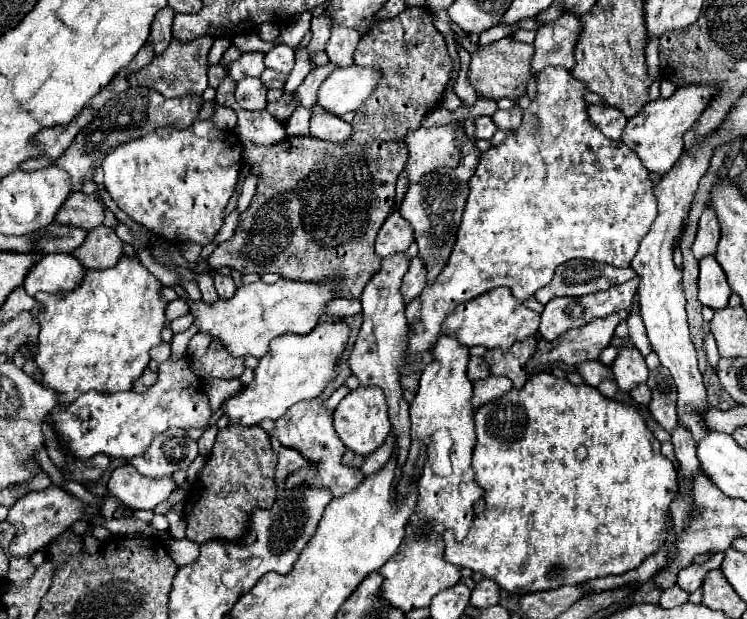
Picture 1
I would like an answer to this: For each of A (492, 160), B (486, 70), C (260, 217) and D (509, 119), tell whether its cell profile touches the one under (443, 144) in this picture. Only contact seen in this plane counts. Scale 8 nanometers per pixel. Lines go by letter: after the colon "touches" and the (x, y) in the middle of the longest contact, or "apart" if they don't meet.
A: apart
B: apart
C: touches (406, 145)
D: apart

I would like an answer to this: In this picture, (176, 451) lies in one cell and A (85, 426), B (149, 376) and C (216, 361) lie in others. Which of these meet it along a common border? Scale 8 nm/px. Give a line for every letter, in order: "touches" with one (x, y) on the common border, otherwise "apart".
A: touches (154, 438)
B: apart
C: apart

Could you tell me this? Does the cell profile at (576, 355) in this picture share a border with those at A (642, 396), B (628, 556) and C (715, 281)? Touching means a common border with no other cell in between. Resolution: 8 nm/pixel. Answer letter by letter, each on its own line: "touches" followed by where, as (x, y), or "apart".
A: apart
B: touches (540, 371)
C: apart

